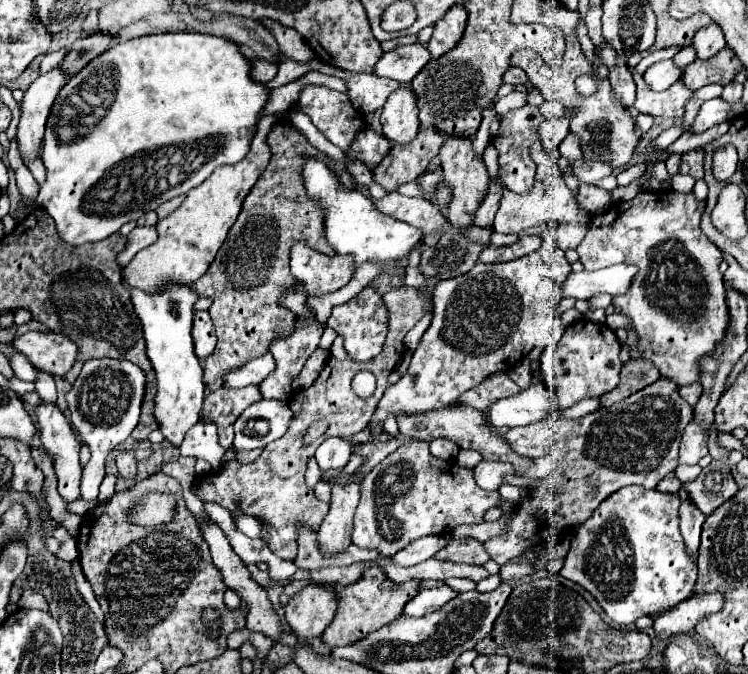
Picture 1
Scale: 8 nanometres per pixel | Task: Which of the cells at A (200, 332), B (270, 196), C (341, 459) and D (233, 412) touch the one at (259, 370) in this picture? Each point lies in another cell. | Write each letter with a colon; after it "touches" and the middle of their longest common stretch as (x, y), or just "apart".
A: apart
B: touches (241, 366)
C: apart
D: touches (240, 387)

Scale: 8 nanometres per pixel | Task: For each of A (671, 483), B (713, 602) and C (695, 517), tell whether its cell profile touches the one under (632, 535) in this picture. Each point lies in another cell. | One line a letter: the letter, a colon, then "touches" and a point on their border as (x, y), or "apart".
A: touches (665, 492)
B: touches (676, 605)
C: touches (682, 535)

